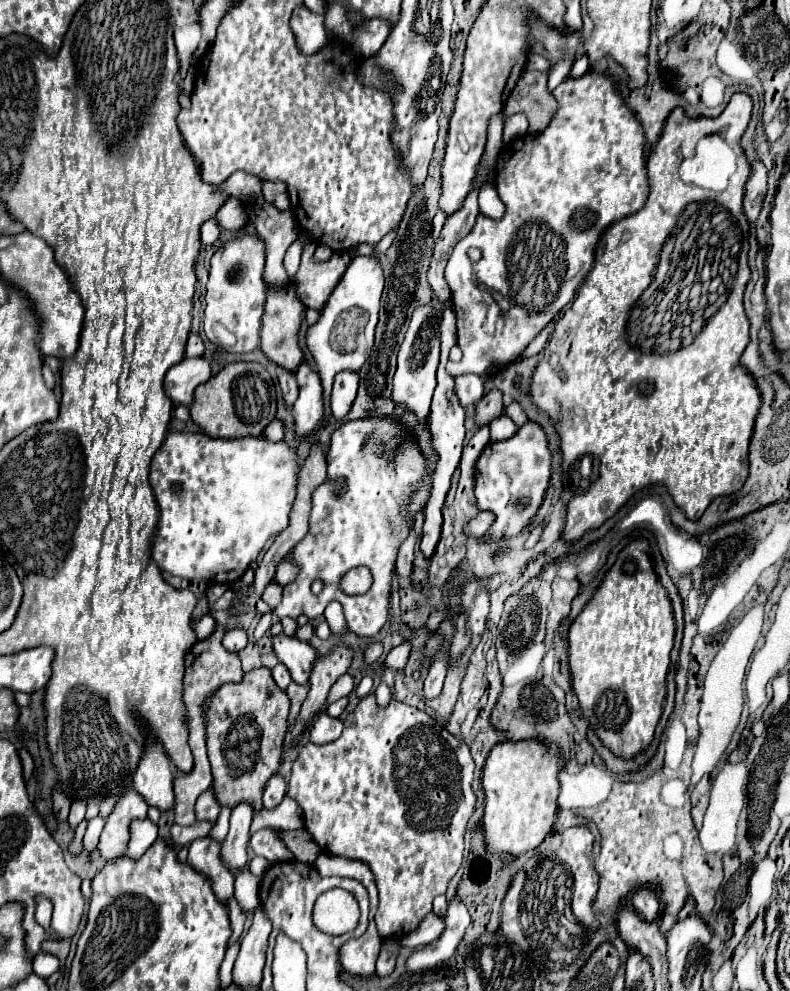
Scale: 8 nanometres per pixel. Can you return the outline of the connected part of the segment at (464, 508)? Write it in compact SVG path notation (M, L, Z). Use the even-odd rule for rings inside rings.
M486 424L484 428L480 428L480 430L472 436L472 440L466 444L466 448L464 448L464 452L462 452L462 462L460 462L462 474L460 474L456 498L454 498L454 504L452 504L452 506L444 508L442 538L440 538L440 542L438 542L438 546L436 546L434 556L430 558L430 570L428 570L428 574L430 574L430 584L432 584L432 586L442 584L442 582L452 574L452 570L462 562L462 558L466 556L468 536L464 534L464 528L466 528L466 524L472 520L472 516L474 516L476 512L480 512L478 506L476 506L476 496L474 496L474 466L476 466L476 460L478 460L482 448L490 442L490 434L488 434L488 432L490 432L490 426Z

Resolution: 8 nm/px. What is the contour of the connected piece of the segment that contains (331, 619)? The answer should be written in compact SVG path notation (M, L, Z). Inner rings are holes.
M330 602L326 606L324 618L326 618L332 634L342 636L346 632L346 616L344 616L344 610L342 610L342 604L340 602Z

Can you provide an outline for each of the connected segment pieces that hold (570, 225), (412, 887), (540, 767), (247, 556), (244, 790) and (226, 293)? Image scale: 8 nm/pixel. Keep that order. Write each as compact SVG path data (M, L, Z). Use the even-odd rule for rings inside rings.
M588 70L584 76L580 78L566 78L554 92L552 96L556 98L558 102L558 110L552 118L552 122L548 124L548 128L540 134L526 134L526 136L520 136L512 142L508 142L502 150L500 150L500 156L498 156L498 164L496 164L496 190L498 190L498 196L500 200L504 202L506 206L506 214L500 218L500 220L492 220L484 214L478 214L476 218L476 224L472 228L472 232L462 238L450 260L448 260L448 266L446 266L446 282L452 290L452 308L456 312L456 318L458 318L458 346L462 350L462 360L460 362L448 362L446 370L452 374L452 376L464 376L464 374L478 374L478 376L490 376L490 374L496 374L498 370L506 368L508 364L512 364L516 358L522 356L522 352L526 350L526 346L538 336L538 332L554 320L554 316L574 300L574 294L578 290L578 286L582 284L582 280L586 278L586 274L590 272L592 268L592 260L594 260L594 248L602 236L602 232L618 222L620 218L626 218L628 214L634 214L638 212L648 194L650 194L650 188L648 188L648 174L646 174L646 158L644 158L644 128L642 124L636 120L636 114L632 108L628 108L626 100L620 96L618 88L616 88L616 82L606 76L606 74L600 74L600 72L594 72L594 70ZM470 248L478 248L482 252L482 260L478 262L472 262L468 258L468 250Z
M368 694L366 698L360 700L360 704L356 706L354 712L350 712L344 720L344 732L338 740L330 742L330 744L312 744L306 742L298 754L298 758L294 760L294 768L292 768L292 776L288 782L288 796L294 798L298 802L298 806L302 808L302 816L304 816L304 826L310 832L310 836L314 838L314 842L328 854L332 856L340 856L340 858L348 858L348 860L362 860L370 866L374 878L376 878L376 886L380 892L380 906L376 912L376 926L378 926L378 934L382 938L386 936L404 936L410 934L418 928L418 924L432 912L432 900L440 894L446 894L446 886L450 882L450 878L458 872L460 862L462 862L462 854L464 854L464 832L466 832L466 824L474 814L476 808L476 794L472 790L472 776L474 776L474 762L470 756L468 746L460 744L434 716L406 706L398 700L390 700L390 704L386 708L380 708L376 704L376 696ZM428 804L436 804L438 806L438 814L410 814L410 808L418 806L418 808L428 808Z
M520 740L520 742L502 742L496 744L484 764L482 770L482 788L486 794L484 804L484 818L482 818L482 830L488 844L488 850L494 854L508 852L512 856L526 854L530 850L536 850L544 838L552 832L556 814L558 814L558 772L560 766L560 754L554 752L548 744L540 740Z
M168 432L166 440L154 454L150 462L150 486L154 490L158 510L160 510L160 520L158 520L158 530L154 536L154 548L152 548L152 558L160 566L160 570L180 576L186 580L204 580L208 584L234 584L236 580L242 578L246 568L250 566L252 560L256 560L258 552L266 544L266 540L272 534L280 534L288 526L288 516L292 512L292 504L296 500L296 488L298 488L298 454L292 450L286 442L270 442L264 436L260 438L240 438L240 440L212 440L204 432ZM174 484L180 484L180 494L172 490Z
M256 668L244 674L242 682L238 684L224 684L208 704L208 760L212 766L214 782L212 790L216 794L216 800L220 806L234 808L240 802L250 802L250 806L258 812L262 808L262 792L266 782L278 774L280 762L282 762L282 742L288 730L288 712L290 712L290 700L284 690L280 690L268 668Z
M240 234L236 240L218 248L210 260L204 332L210 342L226 352L252 352L260 344L260 318L266 302L266 284L262 280L262 272L264 242L258 236Z

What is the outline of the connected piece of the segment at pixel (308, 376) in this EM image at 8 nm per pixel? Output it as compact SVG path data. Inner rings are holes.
M302 362L296 368L296 380L300 386L298 400L294 402L296 432L300 436L310 436L320 428L324 416L322 384L320 384L320 376L306 362Z

